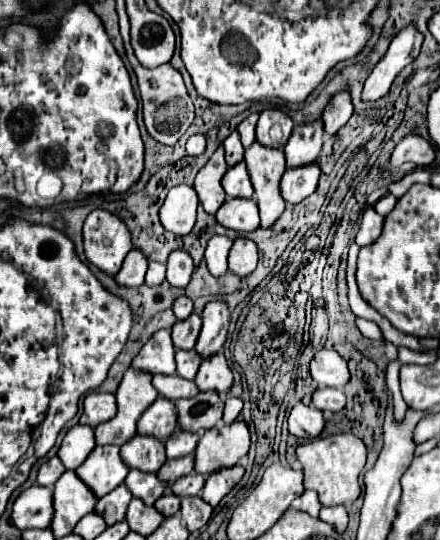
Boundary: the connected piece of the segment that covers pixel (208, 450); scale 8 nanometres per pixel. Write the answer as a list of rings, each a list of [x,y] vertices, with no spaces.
[[[235,421],[233,425],[217,425],[213,429],[207,429],[195,449],[195,473],[211,475],[223,467],[233,467],[247,455],[247,451],[249,451],[249,429],[243,421]]]

